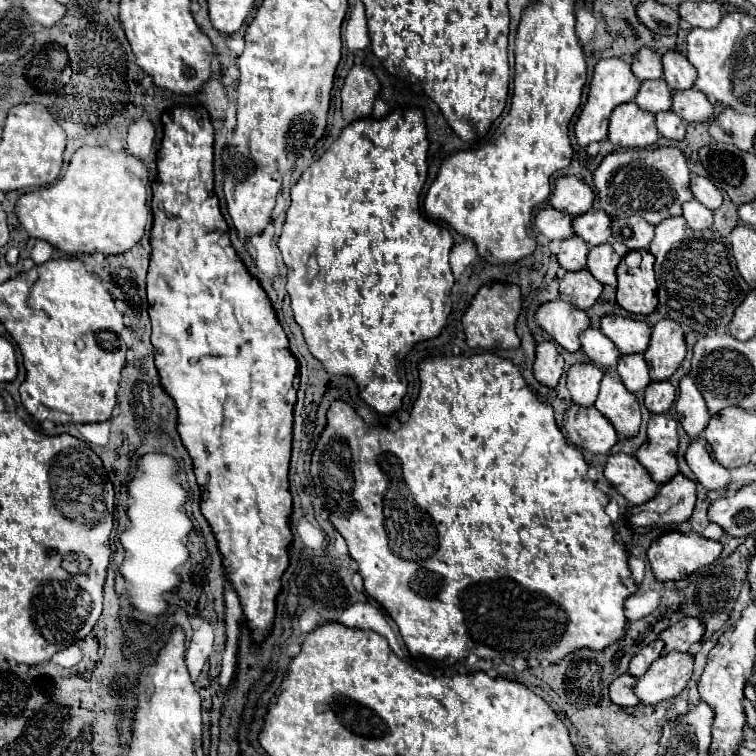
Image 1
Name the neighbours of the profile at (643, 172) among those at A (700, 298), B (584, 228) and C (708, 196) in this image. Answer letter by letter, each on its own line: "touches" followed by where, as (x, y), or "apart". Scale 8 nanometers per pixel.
A: touches (667, 218)
B: touches (606, 213)
C: touches (690, 187)

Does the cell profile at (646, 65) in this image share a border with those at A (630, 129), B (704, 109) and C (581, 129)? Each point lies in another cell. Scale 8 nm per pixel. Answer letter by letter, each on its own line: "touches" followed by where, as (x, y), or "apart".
A: apart
B: apart
C: touches (633, 72)

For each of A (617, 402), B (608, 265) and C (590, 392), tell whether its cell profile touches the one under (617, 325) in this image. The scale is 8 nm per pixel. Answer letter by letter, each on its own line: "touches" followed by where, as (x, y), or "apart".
A: apart
B: apart
C: apart

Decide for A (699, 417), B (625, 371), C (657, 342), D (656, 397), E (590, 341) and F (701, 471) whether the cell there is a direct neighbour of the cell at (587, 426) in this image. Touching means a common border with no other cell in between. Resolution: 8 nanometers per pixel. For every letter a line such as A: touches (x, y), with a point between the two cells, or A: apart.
A: apart
B: apart
C: apart
D: apart
E: apart
F: apart

